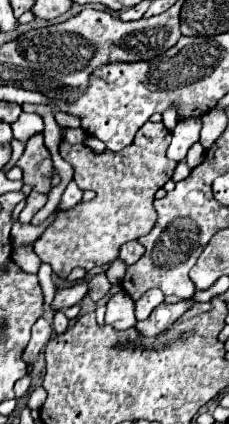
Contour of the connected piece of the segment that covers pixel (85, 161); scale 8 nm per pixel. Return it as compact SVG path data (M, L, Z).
M148 121L136 133L134 145L126 147L120 153L94 153L84 143L70 145L62 141L60 155L70 165L74 165L74 181L82 189L96 191L96 197L92 201L80 201L72 209L56 211L54 221L34 243L34 251L42 259L42 263L52 265L54 273L66 279L66 275L74 267L84 267L86 271L90 271L104 263L112 263L114 259L118 259L120 247L124 243L148 235L158 219L152 205L154 195L172 177L172 171L176 167L176 163L166 157L170 137L172 135L164 127L164 123Z

